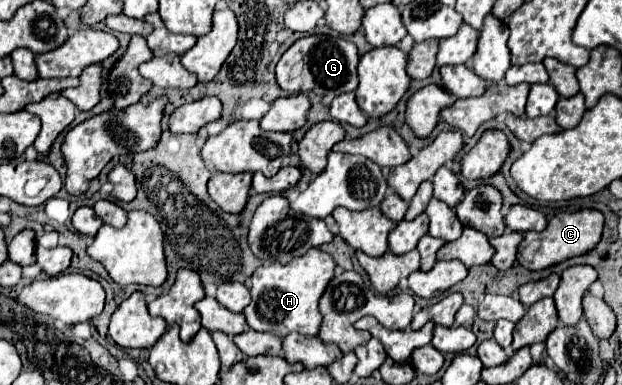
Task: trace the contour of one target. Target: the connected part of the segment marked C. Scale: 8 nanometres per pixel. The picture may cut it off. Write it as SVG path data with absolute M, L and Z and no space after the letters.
M580 209L580 211L572 211L572 213L568 213L568 211L556 213L548 221L548 225L542 233L538 233L538 231L524 233L524 241L518 245L518 263L526 269L538 271L538 269L546 269L550 265L556 265L564 259L588 253L600 241L602 225L604 225L604 215L598 209Z

